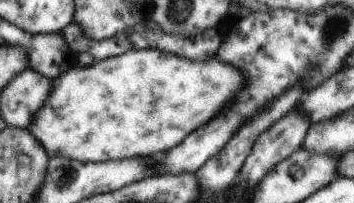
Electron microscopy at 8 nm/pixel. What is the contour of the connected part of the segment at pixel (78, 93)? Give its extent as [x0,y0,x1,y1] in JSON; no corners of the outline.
[29,49,241,162]

